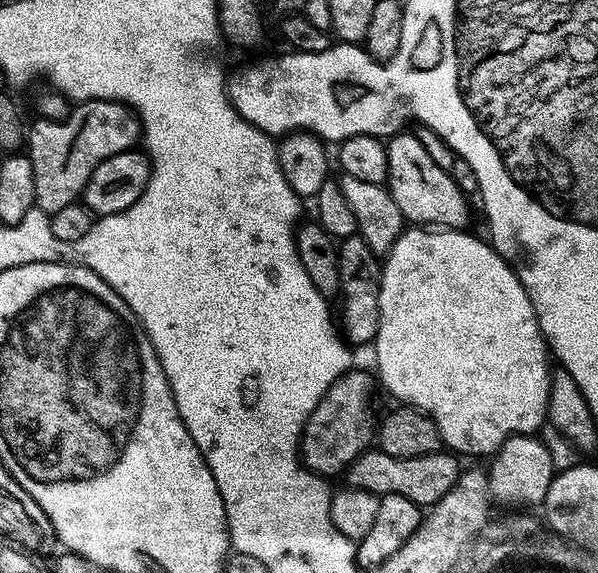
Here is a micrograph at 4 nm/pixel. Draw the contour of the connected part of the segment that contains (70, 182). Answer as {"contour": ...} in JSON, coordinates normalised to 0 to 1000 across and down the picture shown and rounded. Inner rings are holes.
{"contour":[[[149,175],[135,180],[122,187],[104,209],[67,206],[62,211],[55,223],[52,218],[43,237],[43,271],[57,290],[60,361],[82,373],[110,366],[110,360],[129,354],[139,344],[157,297],[164,297],[171,283],[184,283],[184,276],[197,269],[222,264],[237,244],[237,225],[227,197],[219,188],[191,182],[184,175]]]}

